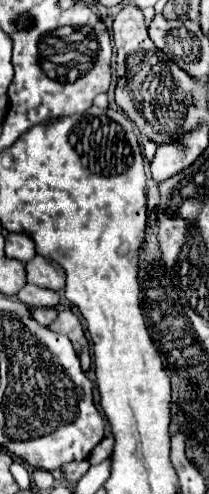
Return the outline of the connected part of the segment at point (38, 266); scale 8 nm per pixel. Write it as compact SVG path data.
M39 254L25 264L25 270L27 270L27 282L35 286L49 288L49 290L61 290L65 286L63 268Z

